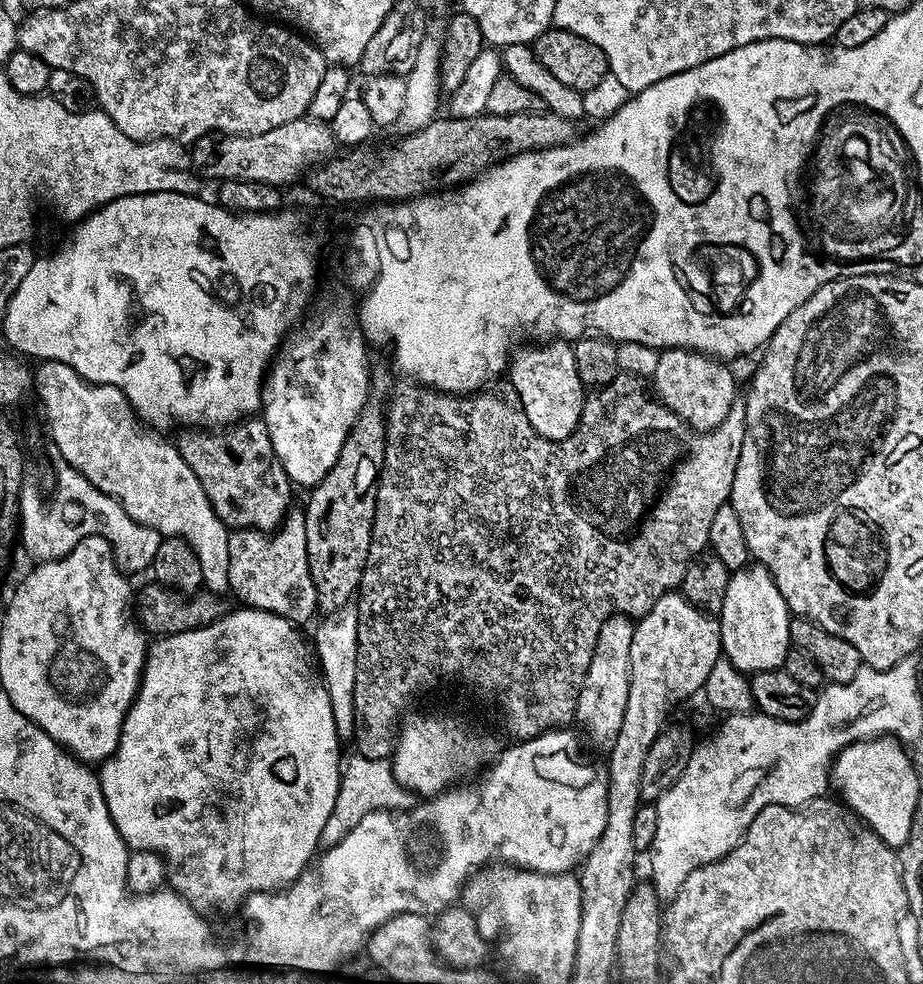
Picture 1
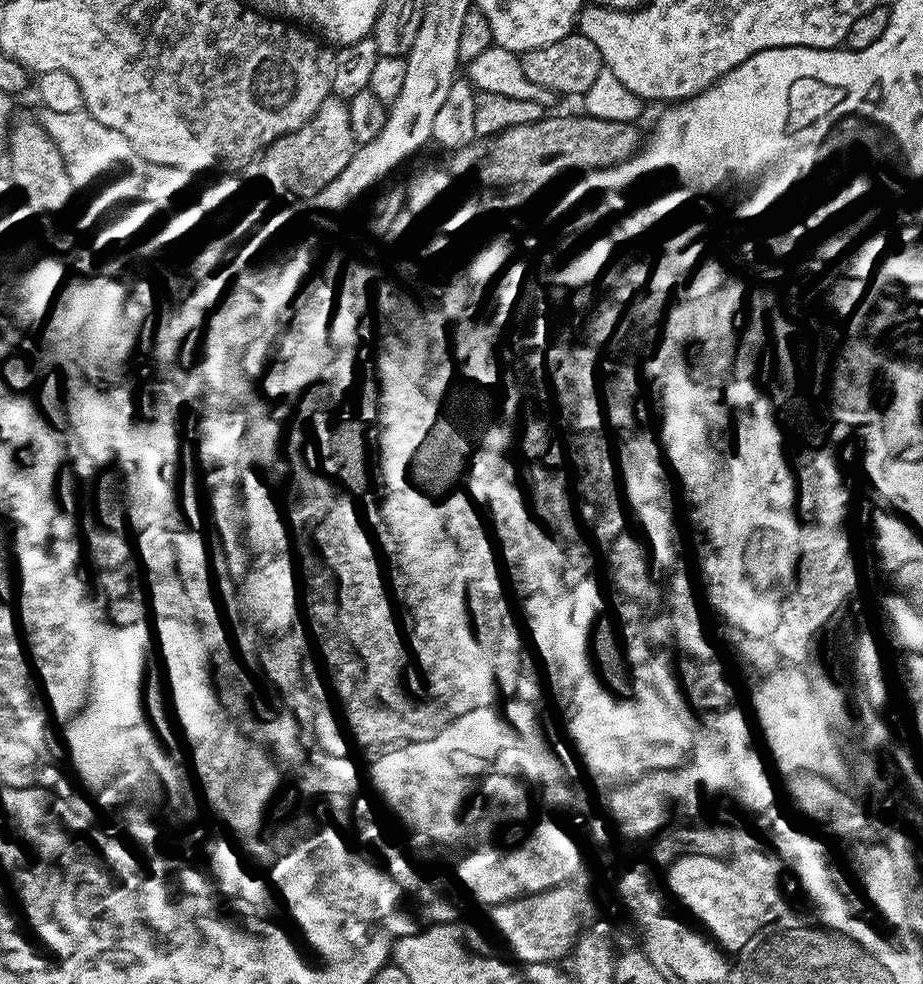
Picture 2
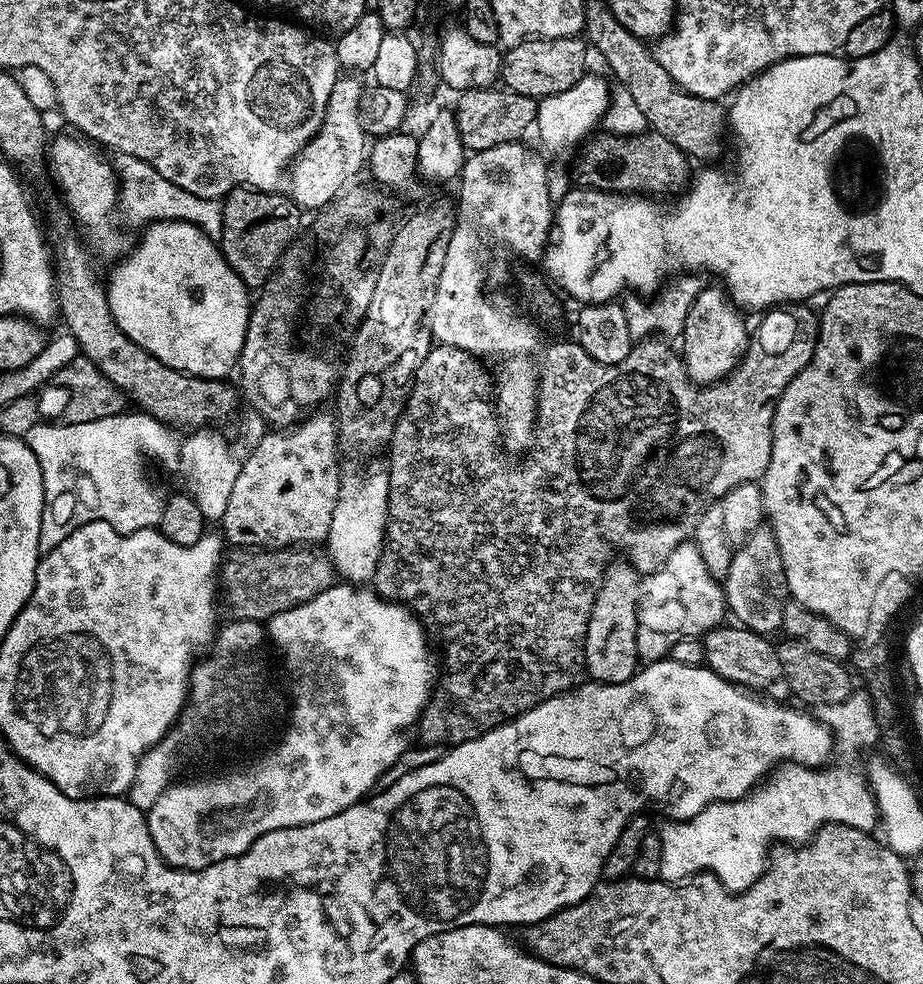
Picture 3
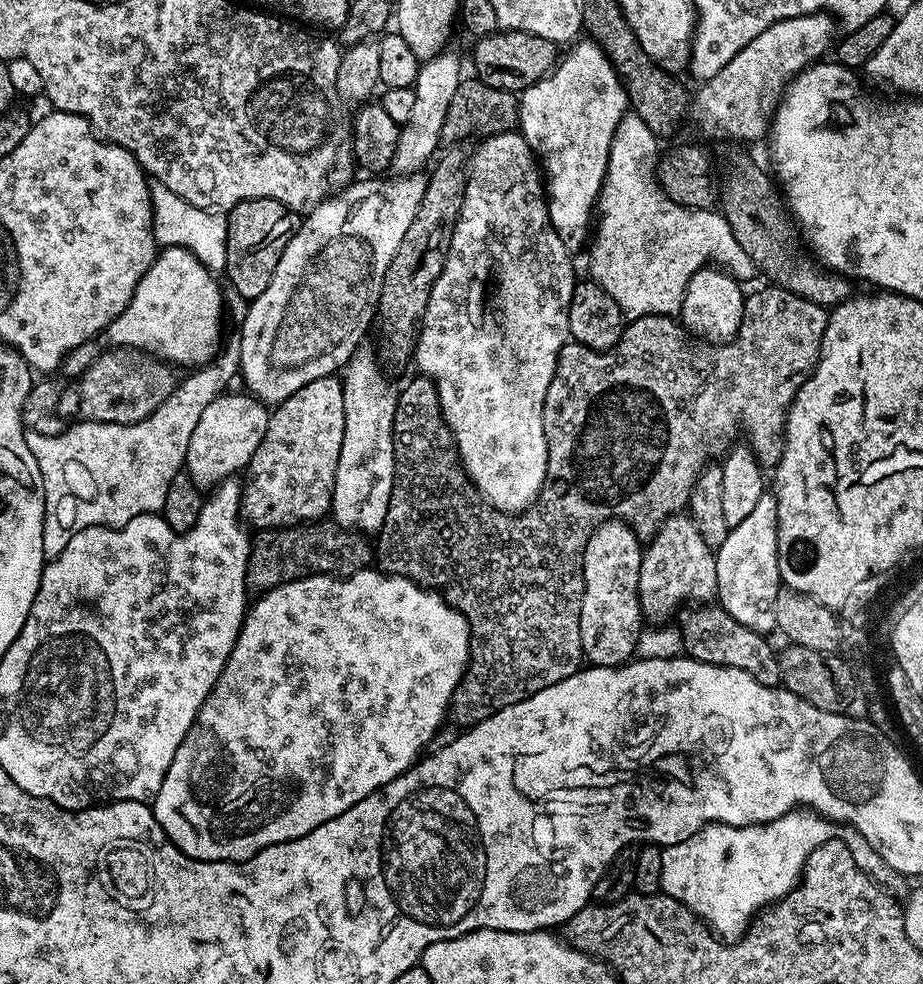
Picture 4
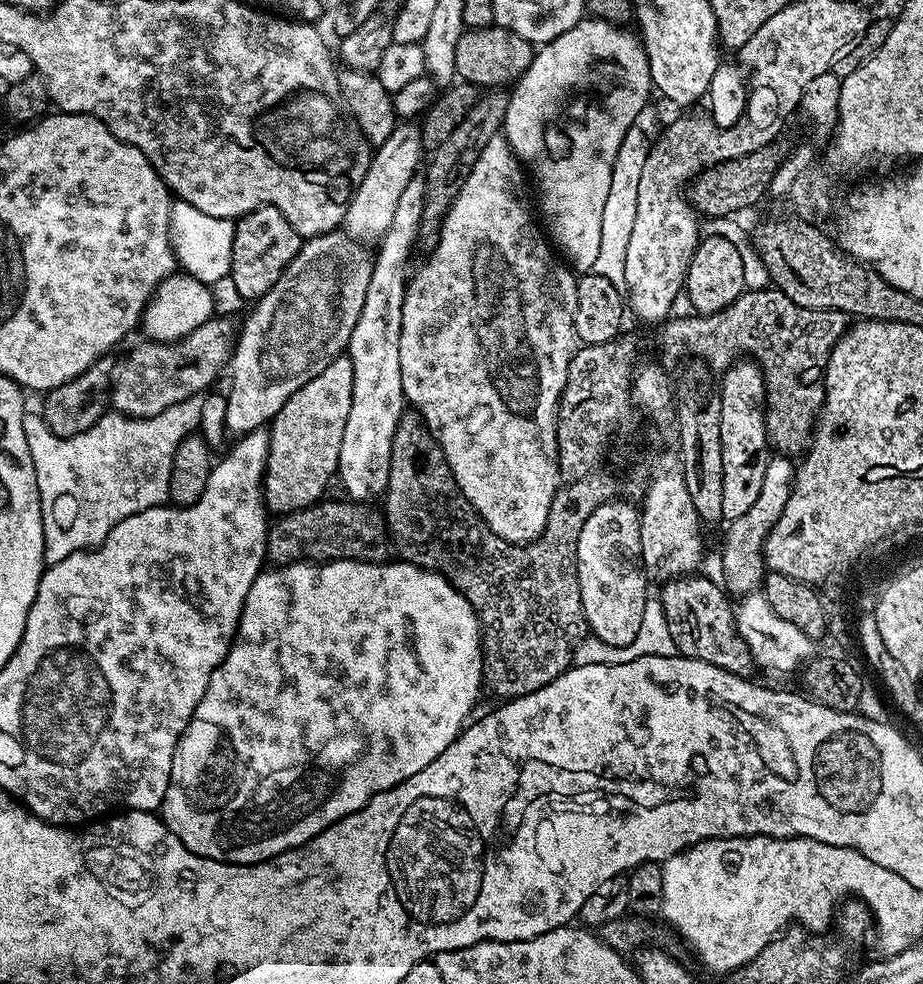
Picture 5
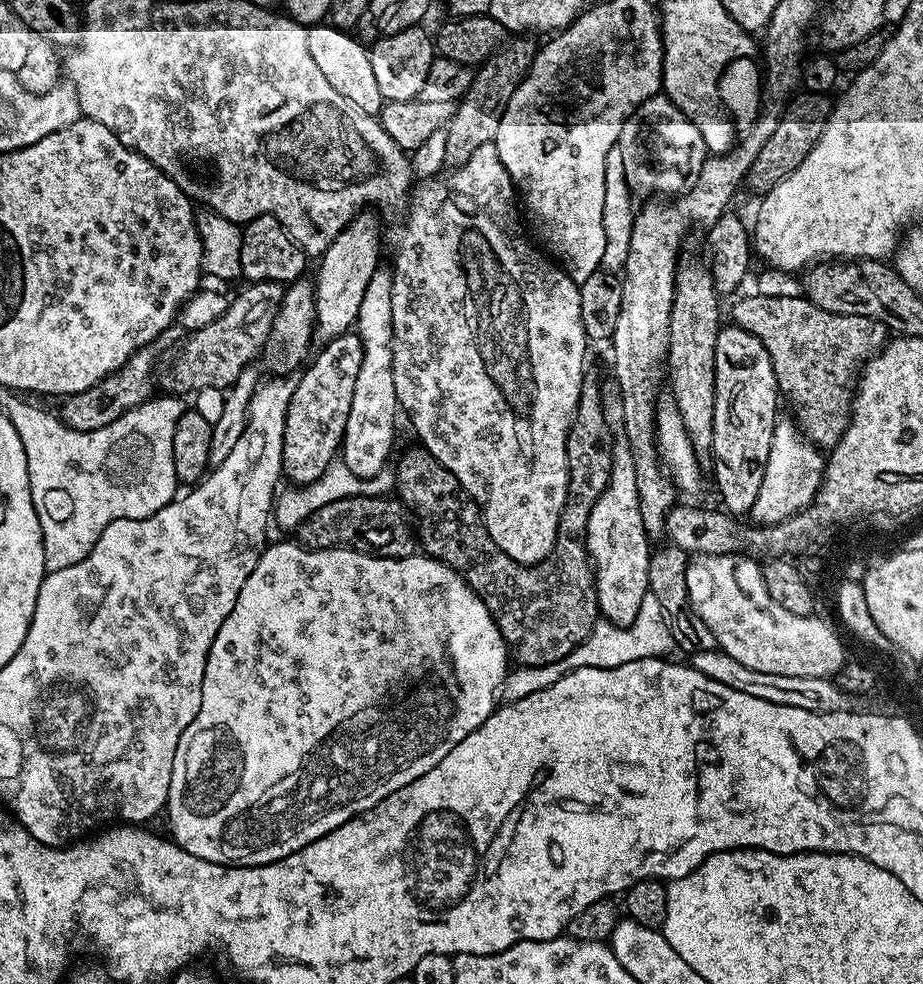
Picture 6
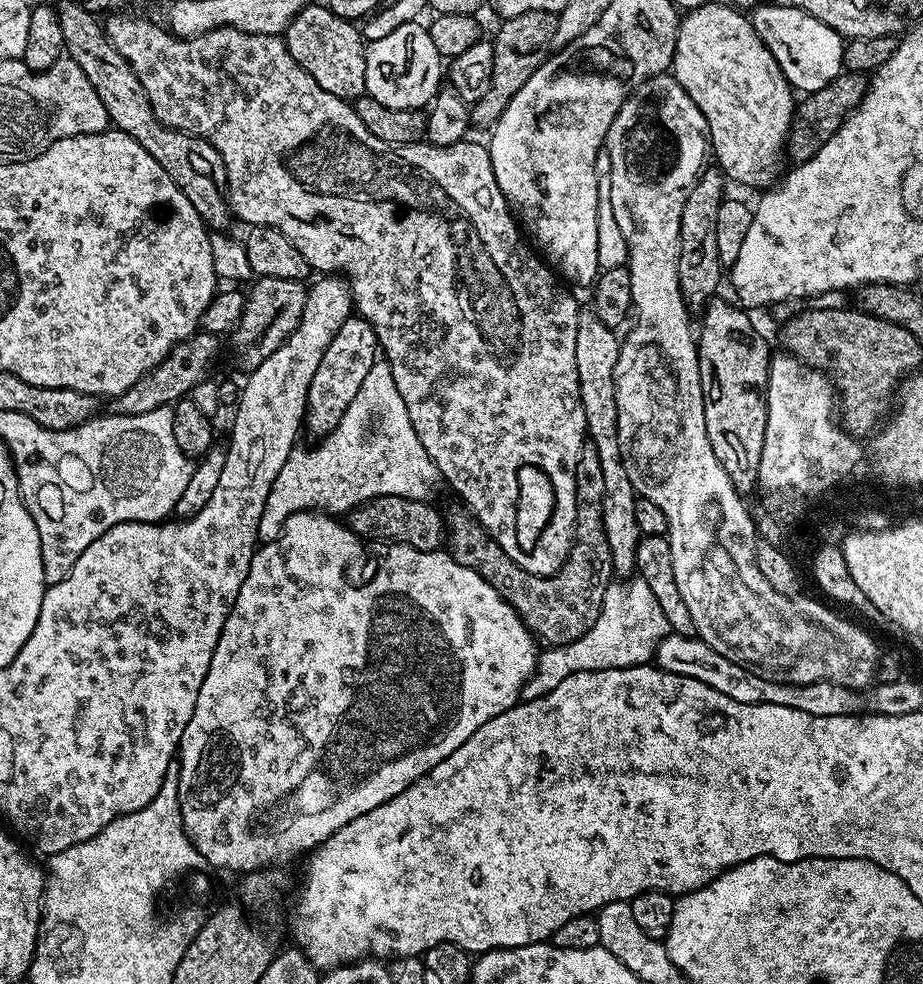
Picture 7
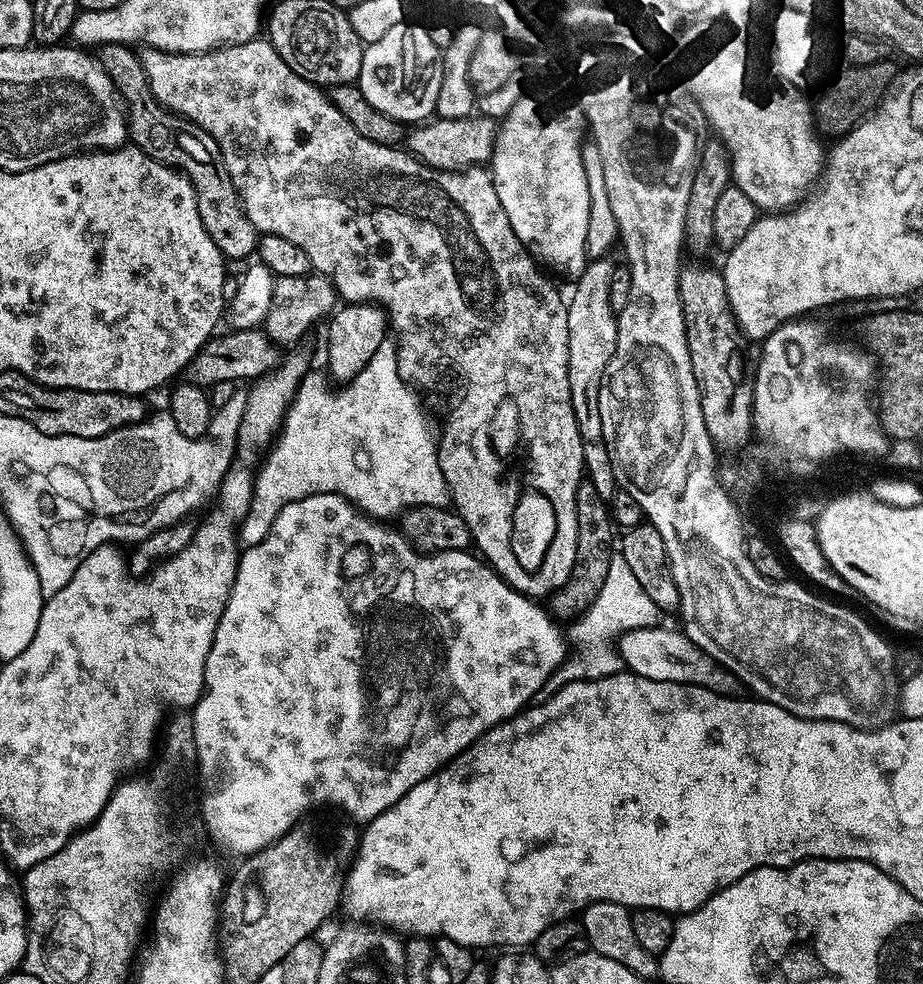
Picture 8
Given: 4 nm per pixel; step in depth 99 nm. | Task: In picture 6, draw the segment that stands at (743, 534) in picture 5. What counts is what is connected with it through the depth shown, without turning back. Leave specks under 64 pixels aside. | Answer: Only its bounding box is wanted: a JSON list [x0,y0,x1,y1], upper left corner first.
[750,419,825,526]

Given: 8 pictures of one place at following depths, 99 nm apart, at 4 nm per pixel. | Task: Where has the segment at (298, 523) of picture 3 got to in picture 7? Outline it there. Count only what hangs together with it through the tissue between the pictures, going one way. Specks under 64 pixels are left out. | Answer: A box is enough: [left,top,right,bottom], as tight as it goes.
[306,314,378,438]

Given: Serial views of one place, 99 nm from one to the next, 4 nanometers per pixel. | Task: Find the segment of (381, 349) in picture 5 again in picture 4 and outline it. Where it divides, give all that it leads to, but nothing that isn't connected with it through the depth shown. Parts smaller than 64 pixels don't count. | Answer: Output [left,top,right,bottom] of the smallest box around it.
[330,346,398,534]

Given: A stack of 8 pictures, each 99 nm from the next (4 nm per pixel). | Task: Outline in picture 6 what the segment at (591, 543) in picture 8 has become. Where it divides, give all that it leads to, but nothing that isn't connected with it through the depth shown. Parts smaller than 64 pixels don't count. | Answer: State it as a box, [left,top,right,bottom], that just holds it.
[394,378,612,666]

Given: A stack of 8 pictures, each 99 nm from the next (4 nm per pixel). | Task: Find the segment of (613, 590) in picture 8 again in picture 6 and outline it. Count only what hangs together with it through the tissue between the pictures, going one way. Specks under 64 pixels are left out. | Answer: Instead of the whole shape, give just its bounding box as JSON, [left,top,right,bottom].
[498,594,673,702]

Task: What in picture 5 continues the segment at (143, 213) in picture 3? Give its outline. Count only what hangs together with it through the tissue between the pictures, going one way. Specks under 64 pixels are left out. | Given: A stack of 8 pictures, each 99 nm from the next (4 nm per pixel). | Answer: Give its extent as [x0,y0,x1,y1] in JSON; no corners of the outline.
[168,198,235,286]

